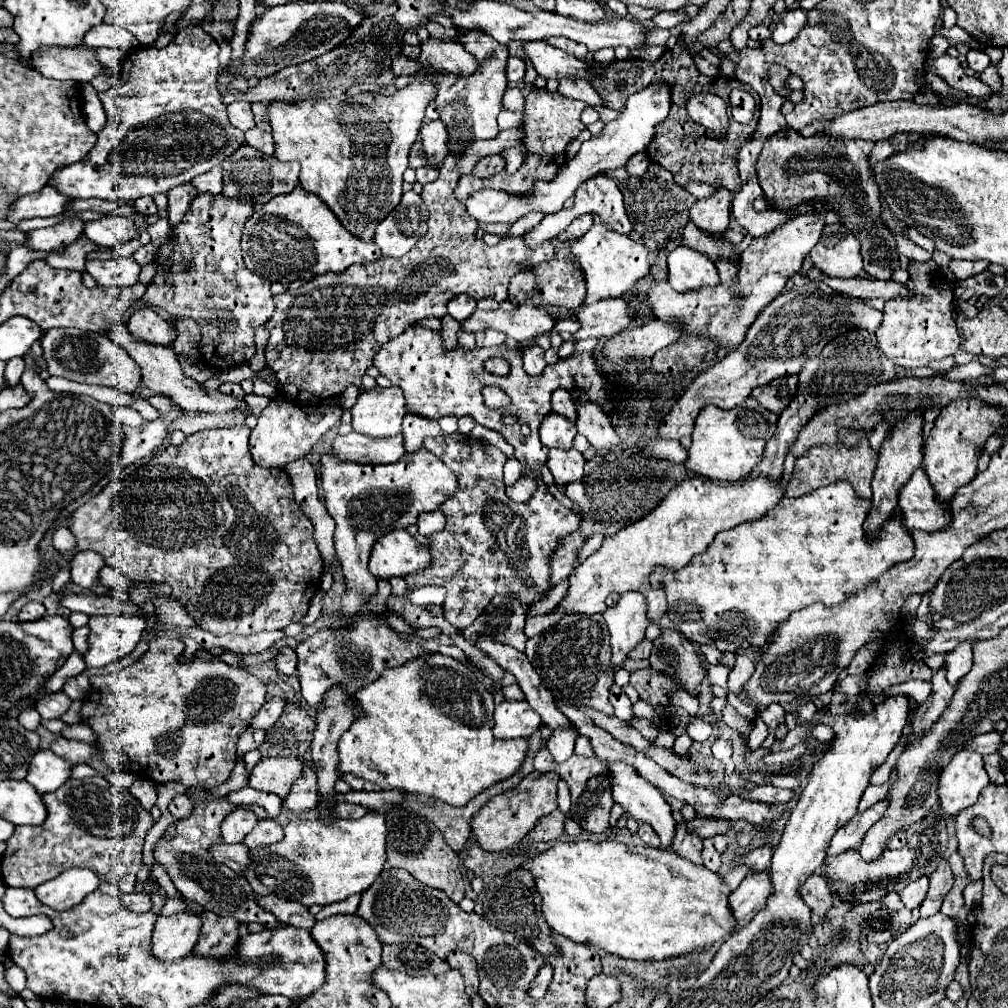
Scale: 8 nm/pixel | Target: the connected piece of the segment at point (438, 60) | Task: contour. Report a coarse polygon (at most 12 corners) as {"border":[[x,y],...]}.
{"border":[[428,37],[418,61],[470,77],[478,61],[456,39]]}

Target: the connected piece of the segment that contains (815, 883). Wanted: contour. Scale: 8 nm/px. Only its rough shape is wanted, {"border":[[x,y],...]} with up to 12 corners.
{"border":[[810,875],[802,899],[820,919],[834,905],[826,879]]}

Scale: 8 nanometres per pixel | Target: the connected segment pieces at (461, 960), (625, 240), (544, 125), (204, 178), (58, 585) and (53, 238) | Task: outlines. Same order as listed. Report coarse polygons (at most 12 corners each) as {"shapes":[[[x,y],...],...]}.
{"shapes":[[[466,953],[446,959],[466,979],[466,995],[478,993],[478,965]],[[594,225],[572,241],[584,305],[630,293],[648,249]],[[526,93],[524,165],[492,187],[524,197],[552,181],[586,125],[586,105]],[[222,167],[192,179],[198,193],[222,193]],[[70,567],[60,568],[52,579],[57,593],[71,581]],[[72,215],[30,231],[30,249],[50,253],[74,243],[84,221]]]}

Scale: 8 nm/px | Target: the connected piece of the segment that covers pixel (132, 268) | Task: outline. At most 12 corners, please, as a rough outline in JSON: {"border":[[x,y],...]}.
{"border":[[132,257],[92,259],[86,271],[104,287],[138,281]]}

